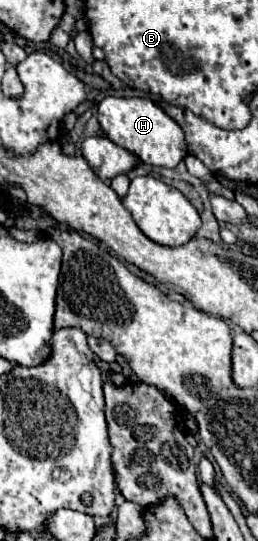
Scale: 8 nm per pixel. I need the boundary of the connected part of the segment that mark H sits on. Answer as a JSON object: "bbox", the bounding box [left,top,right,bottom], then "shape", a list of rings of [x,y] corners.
{"bbox":[97,97,187,167],"shape":[[[105,97],[97,105],[97,121],[103,133],[119,147],[135,153],[143,163],[157,167],[177,167],[187,155],[187,143],[183,129],[151,99],[141,97]]]}

